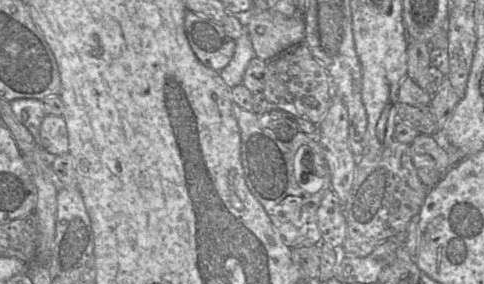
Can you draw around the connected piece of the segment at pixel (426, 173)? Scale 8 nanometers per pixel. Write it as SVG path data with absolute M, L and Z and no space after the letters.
M442 132L419 134L410 144L413 164L420 180L427 188L434 187L451 168Z

